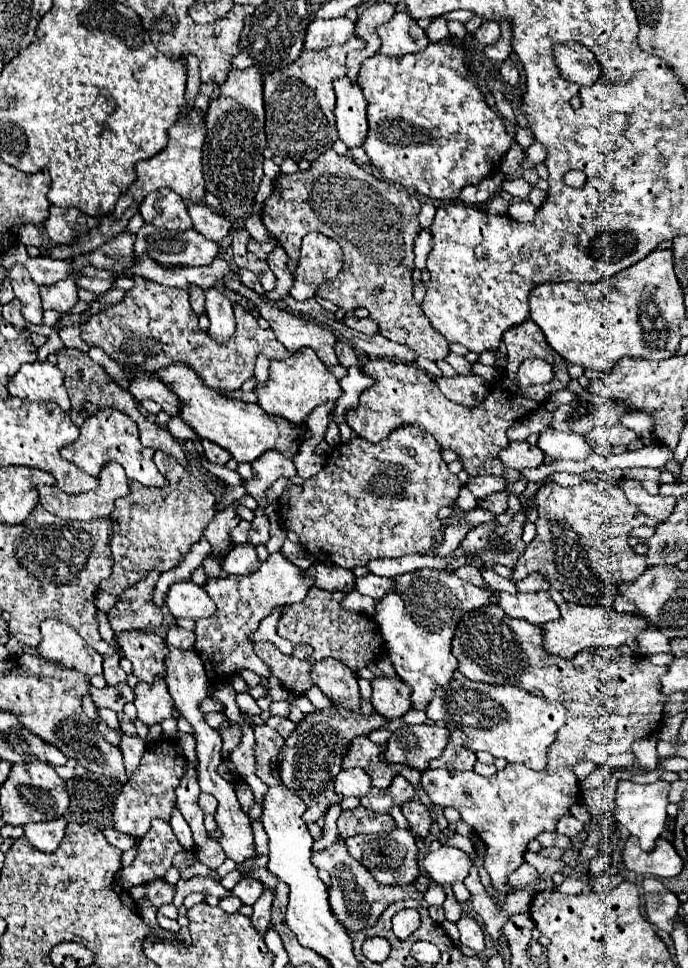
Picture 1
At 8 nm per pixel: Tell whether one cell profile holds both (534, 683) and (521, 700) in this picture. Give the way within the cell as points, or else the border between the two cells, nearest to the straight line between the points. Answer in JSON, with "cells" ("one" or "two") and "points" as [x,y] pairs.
{"cells":"two","points":[[486,683],[518,686],[530,692],[530,694],[534,694],[534,696],[544,697],[546,700],[561,703],[566,708]]}

